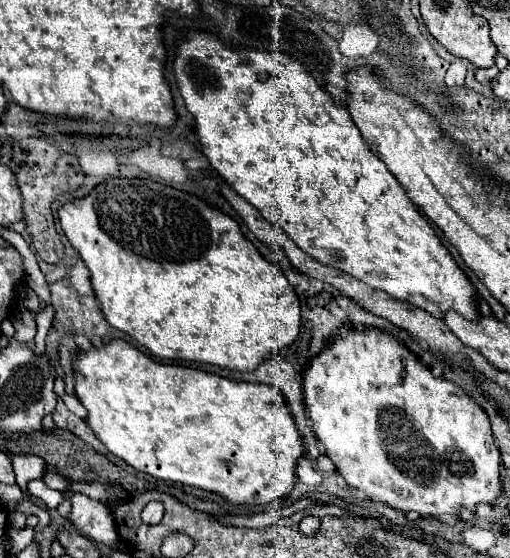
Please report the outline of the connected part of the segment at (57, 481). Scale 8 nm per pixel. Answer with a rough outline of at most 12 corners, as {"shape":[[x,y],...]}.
{"shape":[[48,471],[42,479],[48,487],[66,491],[70,481],[54,471]]}

